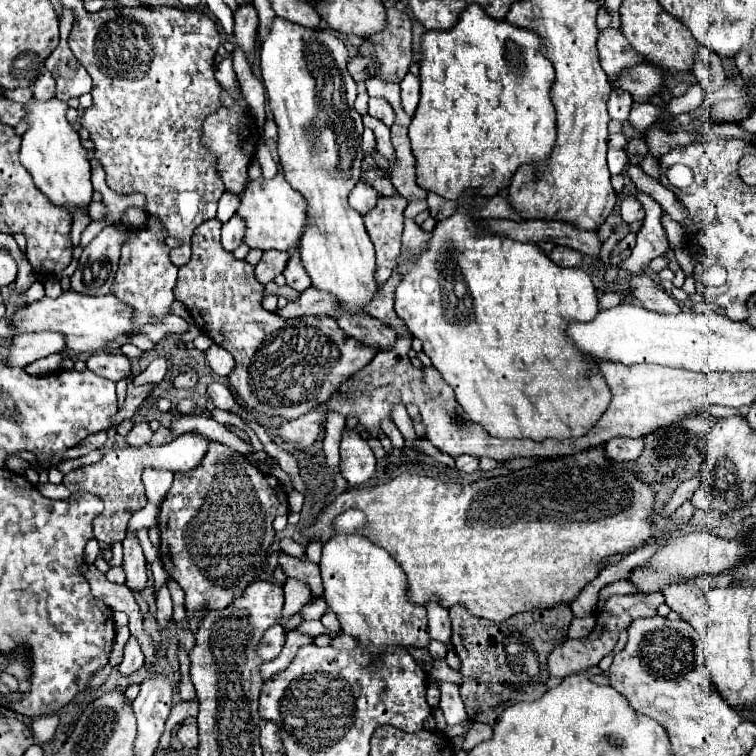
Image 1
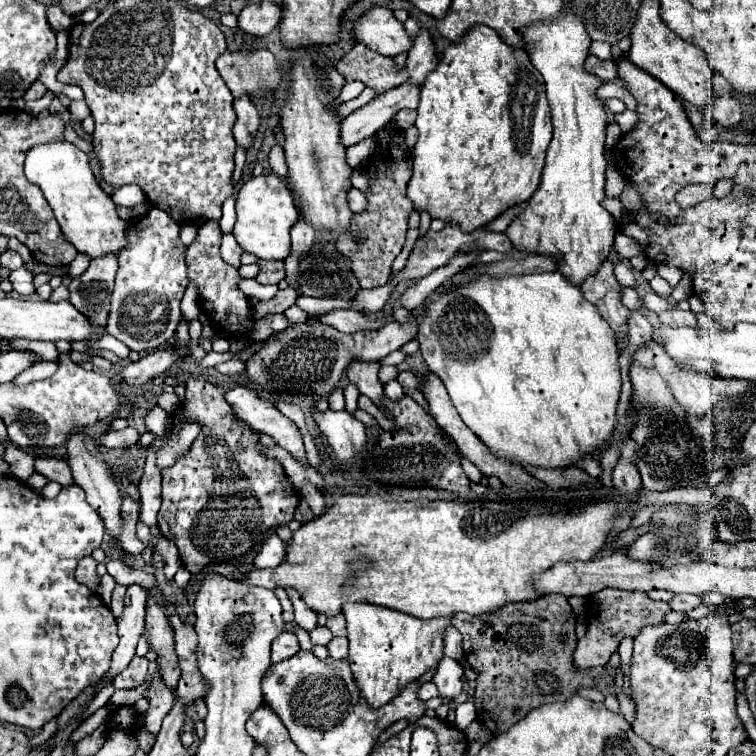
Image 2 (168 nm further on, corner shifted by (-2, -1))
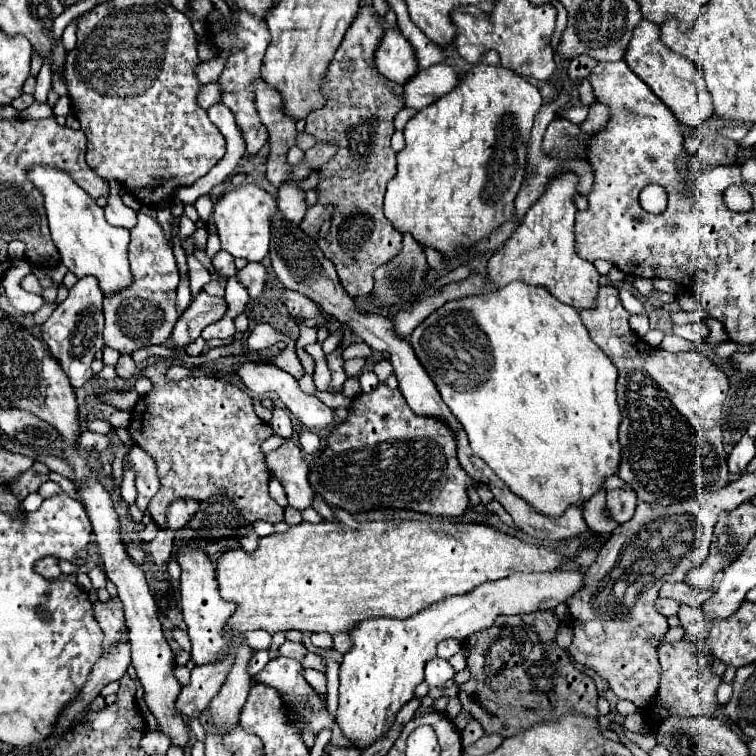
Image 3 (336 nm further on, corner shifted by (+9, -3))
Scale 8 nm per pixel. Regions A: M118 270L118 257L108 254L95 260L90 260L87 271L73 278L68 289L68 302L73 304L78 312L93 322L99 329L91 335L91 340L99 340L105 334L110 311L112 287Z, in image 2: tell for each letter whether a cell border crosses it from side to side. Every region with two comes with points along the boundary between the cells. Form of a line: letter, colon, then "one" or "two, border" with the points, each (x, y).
A: one

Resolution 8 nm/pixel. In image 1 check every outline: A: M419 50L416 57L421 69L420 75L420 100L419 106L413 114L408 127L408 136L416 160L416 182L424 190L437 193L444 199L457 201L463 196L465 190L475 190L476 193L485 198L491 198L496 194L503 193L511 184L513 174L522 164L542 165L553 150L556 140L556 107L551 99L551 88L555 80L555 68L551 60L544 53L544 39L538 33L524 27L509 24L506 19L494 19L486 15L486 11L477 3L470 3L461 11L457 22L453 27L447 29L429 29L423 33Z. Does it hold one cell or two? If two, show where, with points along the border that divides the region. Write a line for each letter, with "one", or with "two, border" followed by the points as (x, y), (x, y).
A: one

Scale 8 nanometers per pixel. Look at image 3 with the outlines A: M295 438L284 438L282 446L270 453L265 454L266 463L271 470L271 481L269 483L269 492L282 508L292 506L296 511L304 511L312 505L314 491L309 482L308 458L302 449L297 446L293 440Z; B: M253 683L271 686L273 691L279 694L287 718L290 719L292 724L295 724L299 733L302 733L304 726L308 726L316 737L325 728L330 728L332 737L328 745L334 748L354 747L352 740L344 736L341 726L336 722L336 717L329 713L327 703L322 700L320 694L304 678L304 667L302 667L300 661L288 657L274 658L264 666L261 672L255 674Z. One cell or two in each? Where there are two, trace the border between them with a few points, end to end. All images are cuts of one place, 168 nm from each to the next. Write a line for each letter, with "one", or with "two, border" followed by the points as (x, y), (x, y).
A: two, border (272, 477), (275, 477), (281, 483), (286, 501), (289, 504)
B: one

